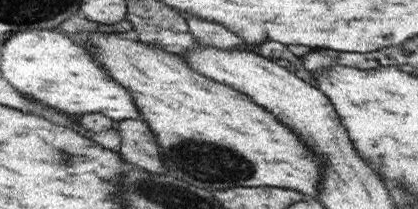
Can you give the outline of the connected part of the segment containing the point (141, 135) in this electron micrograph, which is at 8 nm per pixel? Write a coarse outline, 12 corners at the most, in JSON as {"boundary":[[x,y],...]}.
{"boundary":[[142,117],[120,120],[122,160],[167,173],[158,141]]}

